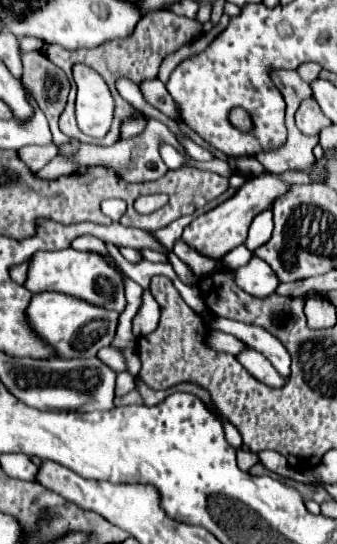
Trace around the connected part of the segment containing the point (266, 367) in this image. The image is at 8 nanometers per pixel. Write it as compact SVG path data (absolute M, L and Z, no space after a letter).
M243 345L243 351L239 351L239 355L235 355L235 357L249 371L249 375L253 375L257 381L265 383L267 387L281 387L285 383L285 379L279 377L275 367L269 363L267 357L263 357L261 351L255 351L253 347Z

